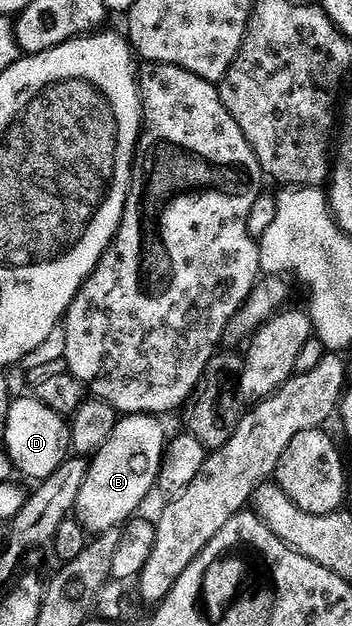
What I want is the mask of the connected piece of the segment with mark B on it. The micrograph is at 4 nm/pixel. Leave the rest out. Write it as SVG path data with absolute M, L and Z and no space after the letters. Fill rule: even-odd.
M125 415L118 418L111 437L100 451L92 456L88 464L86 479L79 489L75 506L75 519L82 528L89 531L107 531L115 523L122 524L137 510L136 507L149 495L149 490L157 487L157 475L161 472L161 458L167 446L167 429L155 415Z

